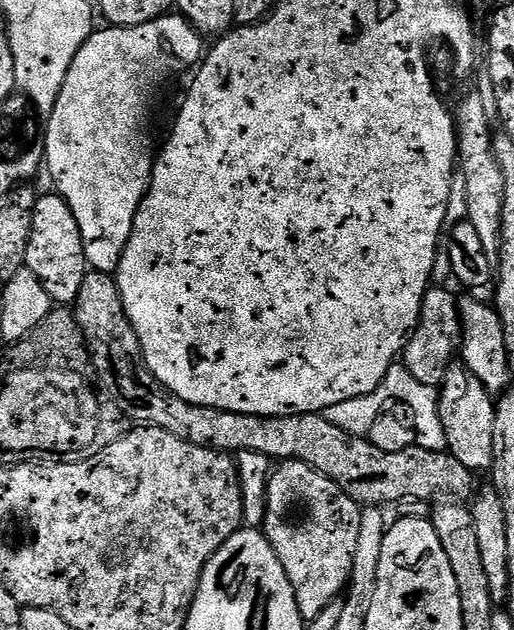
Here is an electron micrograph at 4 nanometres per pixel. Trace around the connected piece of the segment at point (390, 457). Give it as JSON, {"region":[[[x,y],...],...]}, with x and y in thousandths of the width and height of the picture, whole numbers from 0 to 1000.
{"region":[[[167,433],[161,454],[154,457],[150,478],[140,481],[138,490],[150,517],[163,527],[165,544],[175,554],[175,567],[181,570],[195,611],[253,671],[317,679],[317,686],[333,686],[333,692],[348,692],[387,711],[432,717],[479,714],[504,717],[527,730],[588,733],[636,756],[636,762],[660,768],[660,775],[667,775],[667,781],[675,781],[683,794],[710,806],[749,806],[755,805],[755,797],[827,797],[833,790],[850,794],[860,787],[874,794],[912,794],[924,783],[922,748],[901,743],[901,737],[893,737],[893,730],[885,730],[885,724],[877,724],[866,714],[839,717],[805,705],[800,711],[784,711],[784,717],[745,717],[745,711],[730,711],[730,705],[720,702],[716,694],[681,692],[667,686],[667,679],[652,679],[652,673],[644,673],[644,667],[636,667],[630,656],[562,657],[556,663],[506,663],[494,657],[459,657],[348,635],[348,629],[323,619],[311,603],[282,583],[270,533],[263,533],[263,521],[255,521],[255,508],[247,508],[228,443],[218,433]]]}

